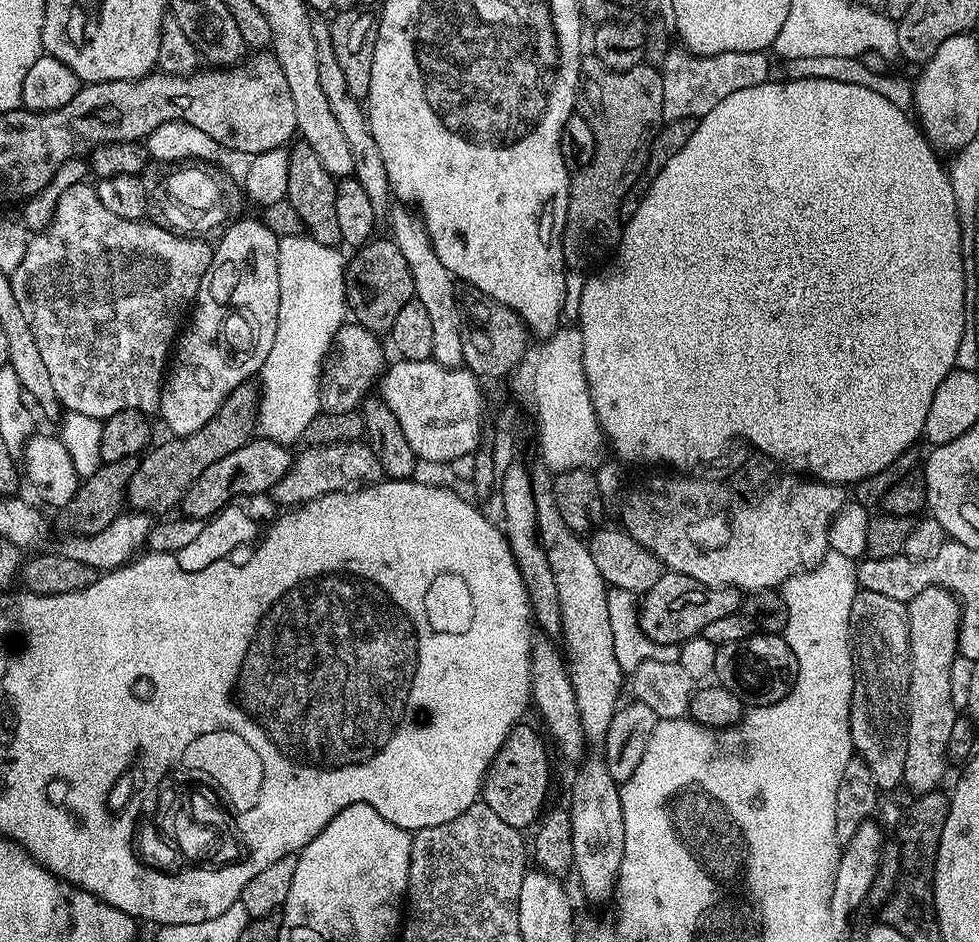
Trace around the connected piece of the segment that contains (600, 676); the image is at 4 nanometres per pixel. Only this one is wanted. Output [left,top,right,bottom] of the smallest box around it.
[536,504,626,746]

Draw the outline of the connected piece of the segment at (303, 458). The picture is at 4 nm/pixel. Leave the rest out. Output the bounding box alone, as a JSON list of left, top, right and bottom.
[270,443,382,506]

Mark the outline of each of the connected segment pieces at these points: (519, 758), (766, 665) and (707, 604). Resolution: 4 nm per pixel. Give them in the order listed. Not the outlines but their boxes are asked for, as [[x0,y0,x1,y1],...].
[[482,726,552,830],[716,631,798,705],[638,570,742,646]]

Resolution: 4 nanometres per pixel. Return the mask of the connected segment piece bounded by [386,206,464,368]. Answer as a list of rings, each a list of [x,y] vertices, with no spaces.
[[[393,207],[386,222],[392,227],[391,240],[402,250],[406,263],[410,265],[410,275],[414,278],[414,299],[422,302],[430,313],[430,331],[434,333],[434,350],[432,359],[447,368],[459,368],[464,363],[462,358],[462,328],[460,327],[460,309],[456,302],[457,281],[450,270],[442,266],[442,258],[430,242],[430,234],[424,221],[411,207]]]

